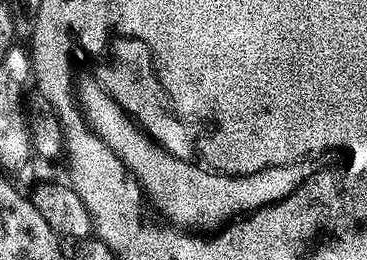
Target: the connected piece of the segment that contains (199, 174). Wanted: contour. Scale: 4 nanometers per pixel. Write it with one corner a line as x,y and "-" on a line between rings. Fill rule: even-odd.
88,82
84,89
79,89
78,102
84,119
96,131
96,137
106,142
106,146
118,157
130,176
132,171
133,178
144,187
145,194
165,216
163,219
184,230
212,230
225,222
232,222
245,214
256,212
268,204
276,204
286,199
314,171
311,163
301,162
274,166
250,176
226,176
199,163
180,160
164,151
95,82

